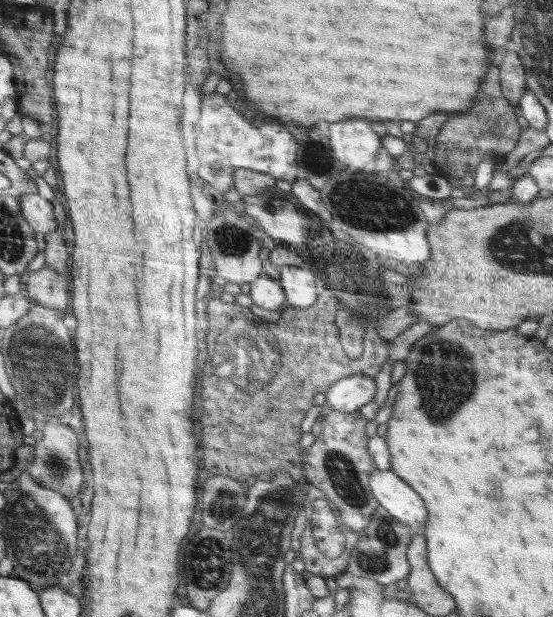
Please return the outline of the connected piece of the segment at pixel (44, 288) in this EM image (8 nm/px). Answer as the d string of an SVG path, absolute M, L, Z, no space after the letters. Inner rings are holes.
M51 267L30 272L27 279L27 293L36 302L47 308L64 313L68 307L70 278L66 274L56 273Z

